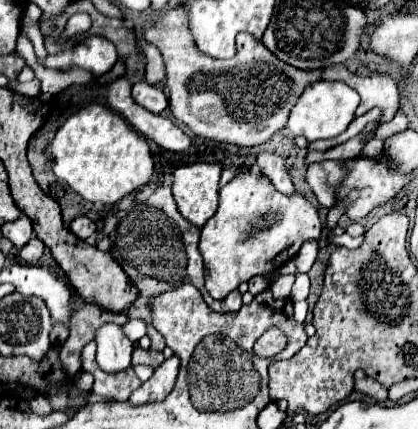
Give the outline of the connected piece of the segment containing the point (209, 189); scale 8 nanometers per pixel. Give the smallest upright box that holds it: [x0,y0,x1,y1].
[172,163,220,227]

